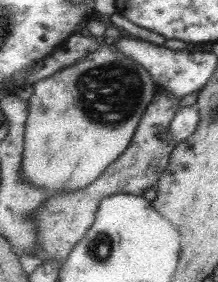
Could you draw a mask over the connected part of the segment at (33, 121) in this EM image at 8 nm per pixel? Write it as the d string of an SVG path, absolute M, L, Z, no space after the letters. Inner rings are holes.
M107 41L104 44L98 46L97 50L89 52L85 58L81 58L79 62L67 66L67 68L61 68L57 72L53 72L51 76L43 78L37 82L31 84L31 96L29 96L26 101L26 106L28 113L26 116L26 122L24 123L24 143L22 150L22 160L20 163L20 178L31 187L35 189L40 189L47 194L57 194L57 193L73 193L83 188L86 188L89 184L92 184L99 175L103 173L103 170L107 168L109 164L112 164L117 157L119 157L127 145L130 144L133 133L137 128L137 123L139 123L141 115L145 110L147 104L151 102L153 94L157 91L157 88L151 80L151 76L147 74L147 70L141 68L140 64L135 64L131 62L129 58L125 58L123 54L119 54L115 50L113 41Z

